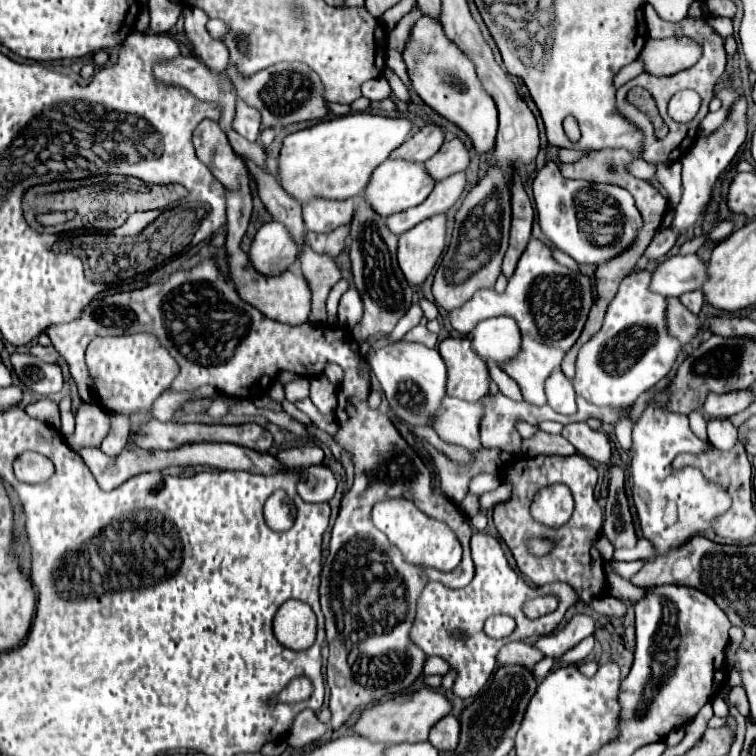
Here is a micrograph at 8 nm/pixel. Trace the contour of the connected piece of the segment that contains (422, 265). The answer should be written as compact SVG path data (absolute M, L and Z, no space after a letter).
M445 215L421 221L399 237L399 267L411 285L421 285L445 249Z

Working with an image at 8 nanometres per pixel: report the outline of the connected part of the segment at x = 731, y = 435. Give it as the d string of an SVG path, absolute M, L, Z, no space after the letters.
M727 419L709 421L709 443L717 449L729 449L737 441L737 429Z

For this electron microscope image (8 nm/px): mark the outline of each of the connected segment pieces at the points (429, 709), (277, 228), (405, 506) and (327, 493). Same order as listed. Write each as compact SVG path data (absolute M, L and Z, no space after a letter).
M423 687L421 691L413 693L409 699L389 699L385 703L377 703L363 709L361 717L351 727L351 731L359 737L365 737L371 743L385 743L385 745L417 743L417 741L427 741L433 723L437 723L441 717L449 713L451 713L449 699L439 691Z
M269 221L257 231L251 243L249 263L257 273L265 277L281 275L293 265L297 253L297 245L293 243L289 231L281 223Z
M405 497L377 503L373 507L373 523L379 531L383 531L389 537L393 545L399 547L399 551L411 563L419 563L423 567L435 567L439 571L453 571L461 561L461 545L457 543L453 531L445 523L425 515L421 509L415 507L413 501Z
M323 465L307 467L297 485L297 493L309 503L331 501L331 497L335 495L335 489L337 489L337 479L333 471Z

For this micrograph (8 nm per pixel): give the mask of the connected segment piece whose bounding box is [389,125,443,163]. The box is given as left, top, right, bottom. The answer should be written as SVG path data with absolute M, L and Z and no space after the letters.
M425 125L419 133L409 137L401 147L397 147L389 159L405 159L413 163L425 163L431 159L443 143L443 131L435 125Z

